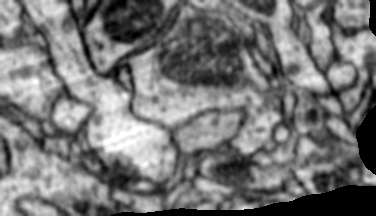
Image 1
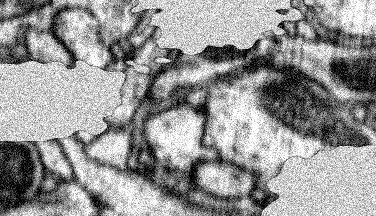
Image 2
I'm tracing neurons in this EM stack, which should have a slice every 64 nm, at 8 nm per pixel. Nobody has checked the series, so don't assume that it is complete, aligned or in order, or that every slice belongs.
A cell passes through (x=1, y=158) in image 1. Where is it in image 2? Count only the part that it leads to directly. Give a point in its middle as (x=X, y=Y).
(x=51, y=158)

